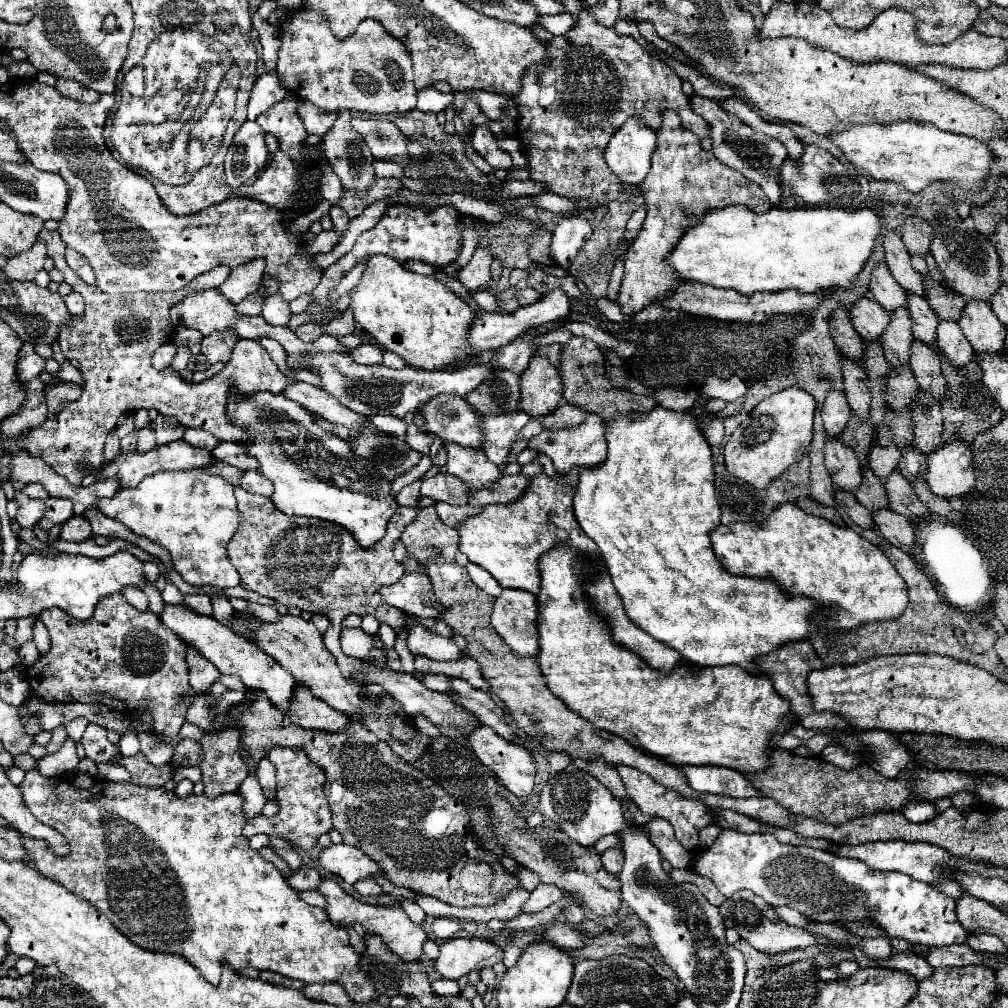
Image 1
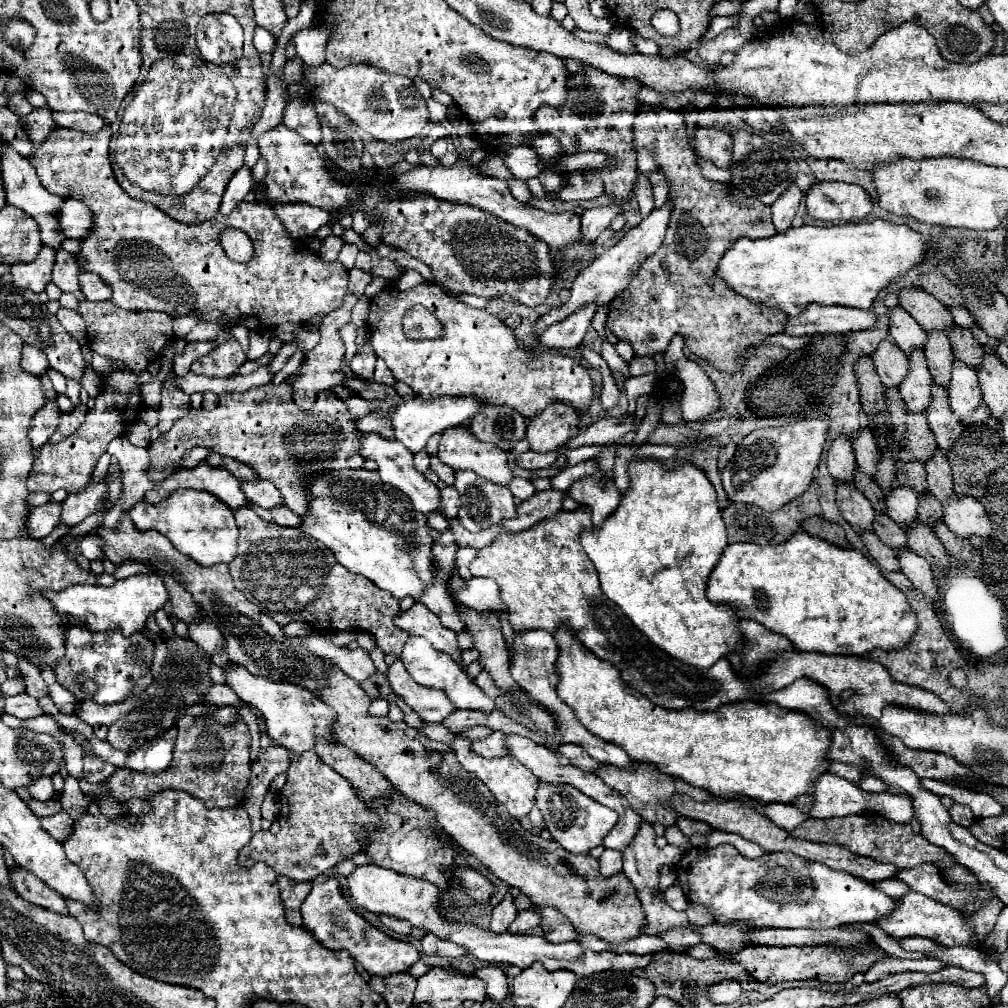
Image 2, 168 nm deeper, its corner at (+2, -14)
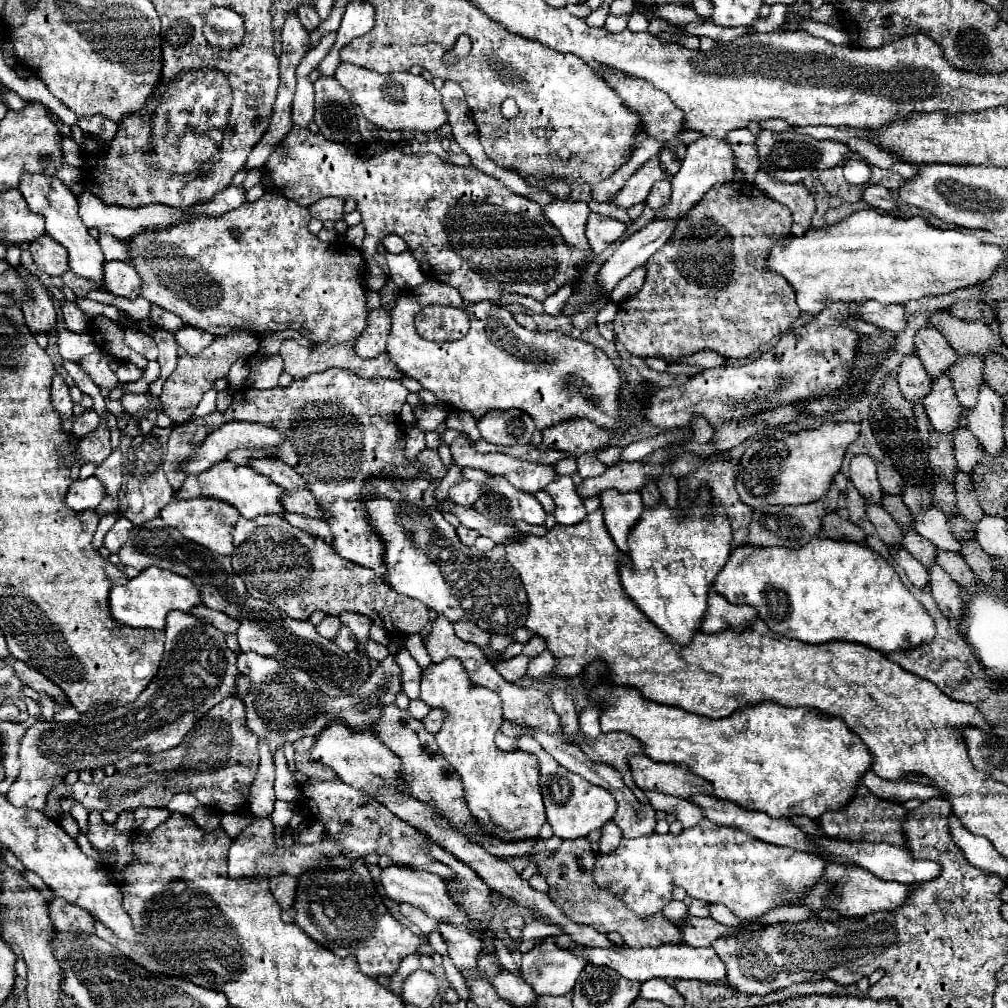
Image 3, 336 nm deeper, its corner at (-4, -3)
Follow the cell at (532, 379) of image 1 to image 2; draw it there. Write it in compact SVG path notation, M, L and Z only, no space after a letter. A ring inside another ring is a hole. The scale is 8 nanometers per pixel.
M556 402L550 404L542 414L528 420L526 438L534 452L556 452L564 448L580 430L578 414Z

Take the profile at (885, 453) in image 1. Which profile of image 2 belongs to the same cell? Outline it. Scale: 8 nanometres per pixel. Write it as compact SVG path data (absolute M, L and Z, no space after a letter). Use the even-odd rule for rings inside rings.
M896 488L892 494L886 496L886 508L888 508L888 516L904 526L904 528L912 528L918 522L918 494L910 488Z

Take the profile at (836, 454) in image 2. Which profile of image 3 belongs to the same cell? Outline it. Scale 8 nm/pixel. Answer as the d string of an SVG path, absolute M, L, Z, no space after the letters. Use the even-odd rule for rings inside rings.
M852 455L848 471L850 471L848 477L860 491L860 495L870 499L870 503L880 503L882 487L876 475L876 461L870 455Z

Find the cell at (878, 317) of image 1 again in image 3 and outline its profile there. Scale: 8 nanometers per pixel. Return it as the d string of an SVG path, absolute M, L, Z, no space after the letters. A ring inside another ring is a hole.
M906 355L900 363L896 381L900 385L902 395L914 403L914 401L922 401L924 393L930 389L930 377L926 375L922 363L918 361L916 355Z

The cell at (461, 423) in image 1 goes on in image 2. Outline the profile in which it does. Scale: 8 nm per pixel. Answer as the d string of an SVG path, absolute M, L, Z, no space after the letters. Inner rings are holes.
M464 426L442 432L438 458L452 470L472 470L474 474L500 486L508 486L514 480L506 454L500 448L494 448L494 444L476 440Z

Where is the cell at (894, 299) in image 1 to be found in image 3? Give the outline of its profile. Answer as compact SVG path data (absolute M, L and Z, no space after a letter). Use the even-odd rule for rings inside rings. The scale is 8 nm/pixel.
M934 327L920 329L914 337L916 355L922 361L926 373L930 377L938 377L948 371L950 365L956 361L956 351L950 349L948 341L942 337L942 333Z

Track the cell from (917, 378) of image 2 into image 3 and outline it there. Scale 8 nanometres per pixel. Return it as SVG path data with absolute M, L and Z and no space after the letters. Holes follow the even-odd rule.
M946 375L932 379L930 391L924 395L922 405L930 417L932 427L940 433L950 433L954 425L962 425L964 407L954 397L952 381Z

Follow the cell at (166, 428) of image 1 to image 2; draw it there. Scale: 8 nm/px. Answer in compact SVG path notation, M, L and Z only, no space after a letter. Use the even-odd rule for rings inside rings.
M194 448L194 450L190 450L190 452L184 456L182 466L184 466L184 468L196 468L198 464L206 462L208 456L210 456L210 450L208 450L208 448Z

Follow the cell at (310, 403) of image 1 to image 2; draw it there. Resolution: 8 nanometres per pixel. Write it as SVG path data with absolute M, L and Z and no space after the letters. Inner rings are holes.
M364 434L360 440L360 452L362 456L368 456L370 460L374 460L380 468L378 474L382 478L384 484L390 484L398 490L402 490L414 504L414 508L422 514L432 514L432 512L440 512L440 490L436 488L436 484L428 482L424 478L424 474L420 474L414 464L412 464L412 452L408 448L404 448L404 444L400 444L398 440L384 440L378 434Z

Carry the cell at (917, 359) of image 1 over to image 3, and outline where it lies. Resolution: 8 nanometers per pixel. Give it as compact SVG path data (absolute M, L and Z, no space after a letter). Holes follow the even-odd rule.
M956 427L952 431L952 437L954 437L954 457L958 461L958 469L970 473L970 469L974 469L974 465L982 459L984 449L968 427Z

